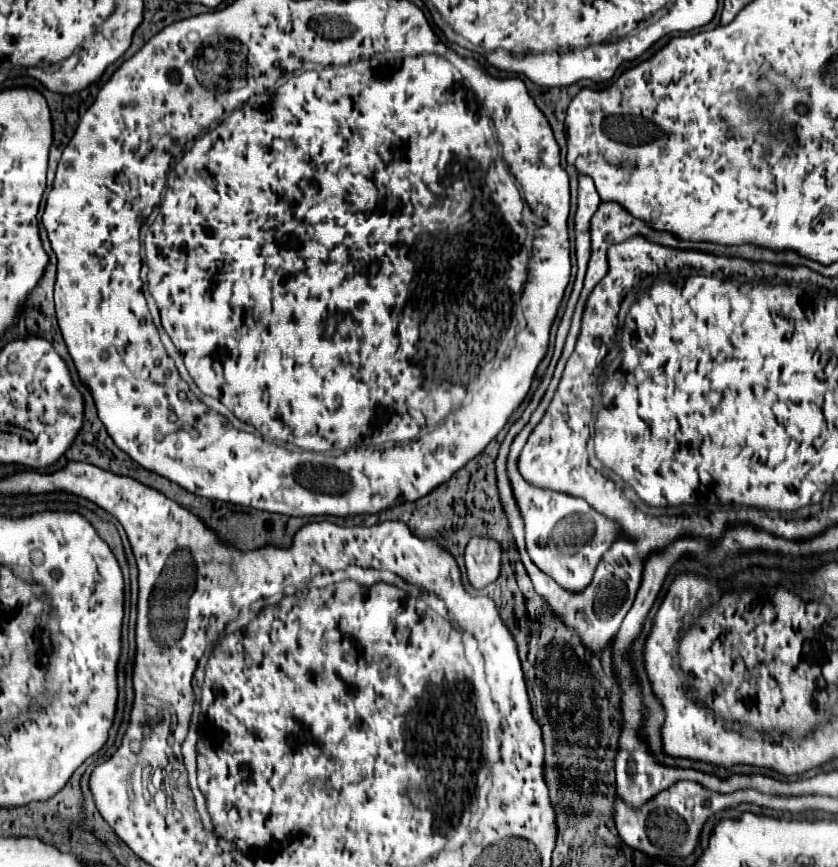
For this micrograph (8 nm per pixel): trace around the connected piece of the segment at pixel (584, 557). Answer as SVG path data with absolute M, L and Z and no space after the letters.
M529 420L527 424L516 436L508 456L508 476L526 522L526 548L534 564L550 574L564 590L580 592L590 584L596 564L600 562L602 554L620 538L622 530L616 520L610 520L608 516L592 510L582 498L566 496L564 492L550 492L548 488L538 488L522 478L518 470L518 456L536 422Z

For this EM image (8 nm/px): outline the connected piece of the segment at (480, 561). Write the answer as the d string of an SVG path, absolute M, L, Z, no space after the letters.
M472 536L466 546L466 570L476 588L486 586L500 574L502 548L494 538Z

